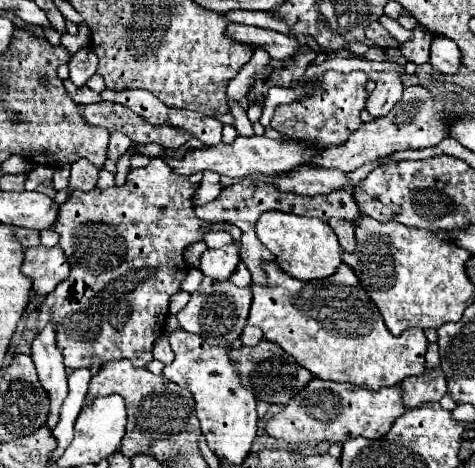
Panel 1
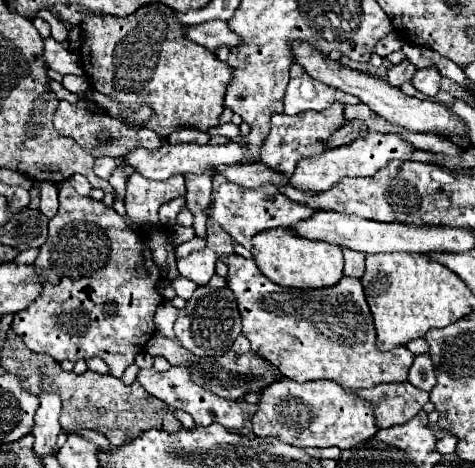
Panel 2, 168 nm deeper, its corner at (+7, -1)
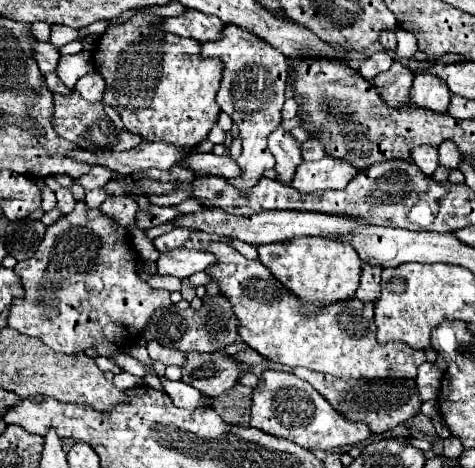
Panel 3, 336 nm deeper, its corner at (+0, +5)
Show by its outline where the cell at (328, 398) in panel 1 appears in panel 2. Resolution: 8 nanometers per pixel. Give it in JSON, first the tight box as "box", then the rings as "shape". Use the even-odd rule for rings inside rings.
{"box":[251,378,377,450],"shape":[[[289,378],[277,380],[261,392],[251,424],[255,436],[273,436],[297,448],[337,446],[341,450],[349,450],[377,434],[373,406],[363,404],[363,400],[359,400],[355,394],[345,392],[339,384],[333,384],[331,380],[303,384]]]}

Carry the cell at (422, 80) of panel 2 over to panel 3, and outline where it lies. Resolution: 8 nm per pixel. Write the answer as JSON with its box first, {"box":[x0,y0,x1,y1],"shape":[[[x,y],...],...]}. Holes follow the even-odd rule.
{"box":[410,72,450,114],"shape":[[[418,72],[414,78],[410,102],[418,108],[446,114],[450,106],[450,90],[448,86],[444,86],[444,82],[434,78],[434,74]]]}

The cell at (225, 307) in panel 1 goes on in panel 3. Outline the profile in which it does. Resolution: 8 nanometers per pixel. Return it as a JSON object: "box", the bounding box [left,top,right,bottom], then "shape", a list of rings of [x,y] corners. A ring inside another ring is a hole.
{"box":[142,294,240,352],"shape":[[[216,294],[216,296],[206,296],[202,308],[194,310],[178,310],[176,316],[170,310],[158,310],[146,330],[142,332],[144,340],[158,340],[164,346],[176,348],[180,352],[216,352],[216,350],[224,350],[226,346],[230,346],[232,342],[240,340],[238,334],[238,318],[232,310],[232,304],[228,302],[228,298],[224,298],[224,294]],[[164,320],[164,322],[162,322]]]}

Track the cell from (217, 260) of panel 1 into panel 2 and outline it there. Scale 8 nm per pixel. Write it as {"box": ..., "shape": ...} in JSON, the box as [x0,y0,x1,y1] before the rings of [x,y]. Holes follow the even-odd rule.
{"box":[177,248,217,286],"shape":[[[209,248],[191,252],[187,258],[179,258],[177,260],[177,268],[179,274],[193,280],[195,284],[203,286],[211,280],[211,276],[215,274],[215,262],[217,262],[217,254]]]}

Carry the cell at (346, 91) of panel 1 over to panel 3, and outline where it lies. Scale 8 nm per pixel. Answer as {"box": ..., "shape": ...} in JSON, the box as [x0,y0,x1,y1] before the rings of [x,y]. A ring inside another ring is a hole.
{"box":[268,124,302,184],"shape":[[[280,124],[278,130],[274,130],[268,136],[268,148],[276,158],[276,166],[274,170],[278,172],[278,178],[288,184],[294,178],[294,170],[296,166],[302,162],[302,154],[300,154],[300,142],[296,138],[292,138],[290,132],[284,132],[284,126]]]}

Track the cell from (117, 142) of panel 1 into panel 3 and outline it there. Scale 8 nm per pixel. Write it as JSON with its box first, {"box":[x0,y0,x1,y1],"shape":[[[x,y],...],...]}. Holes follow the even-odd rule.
{"box":[78,166,112,190],"shape":[[[92,166],[92,170],[86,176],[82,176],[78,182],[86,190],[92,190],[92,188],[104,188],[110,180],[112,180],[112,170],[104,170],[104,166]]]}

